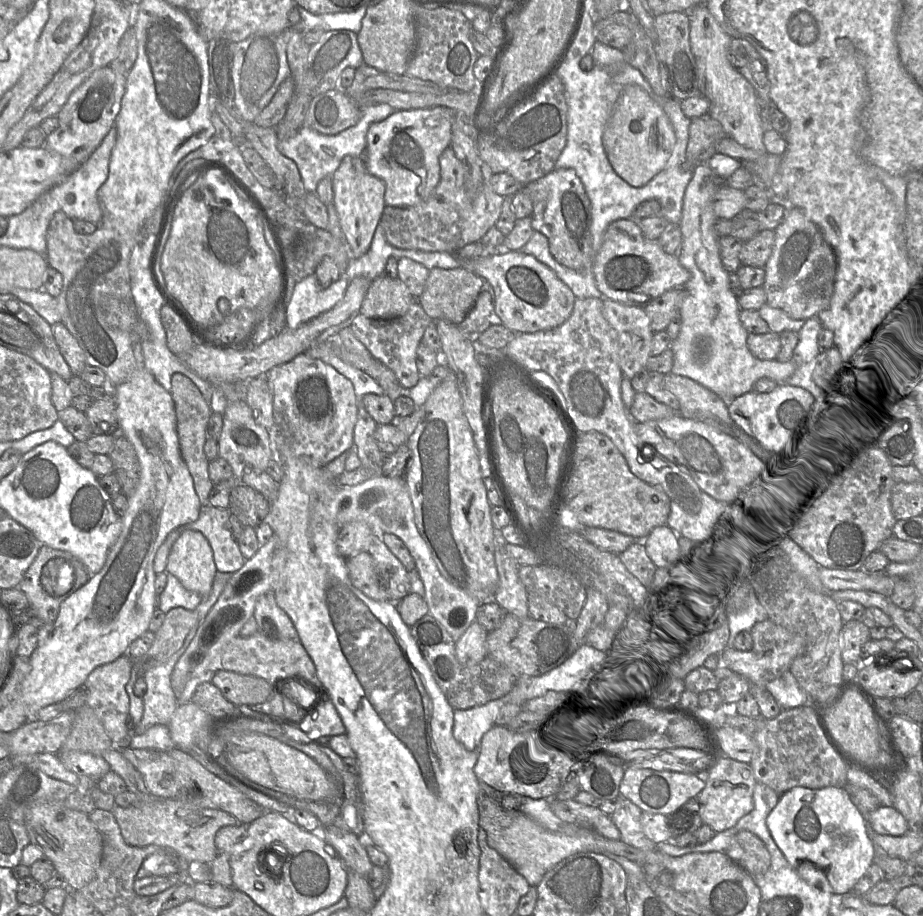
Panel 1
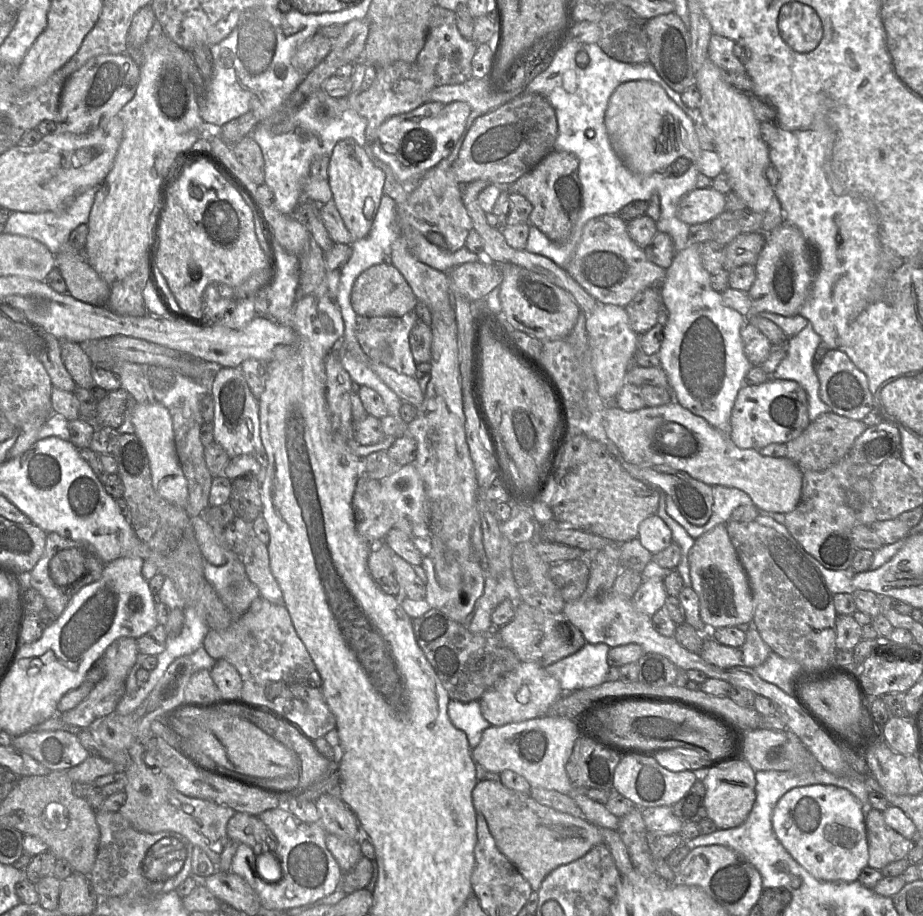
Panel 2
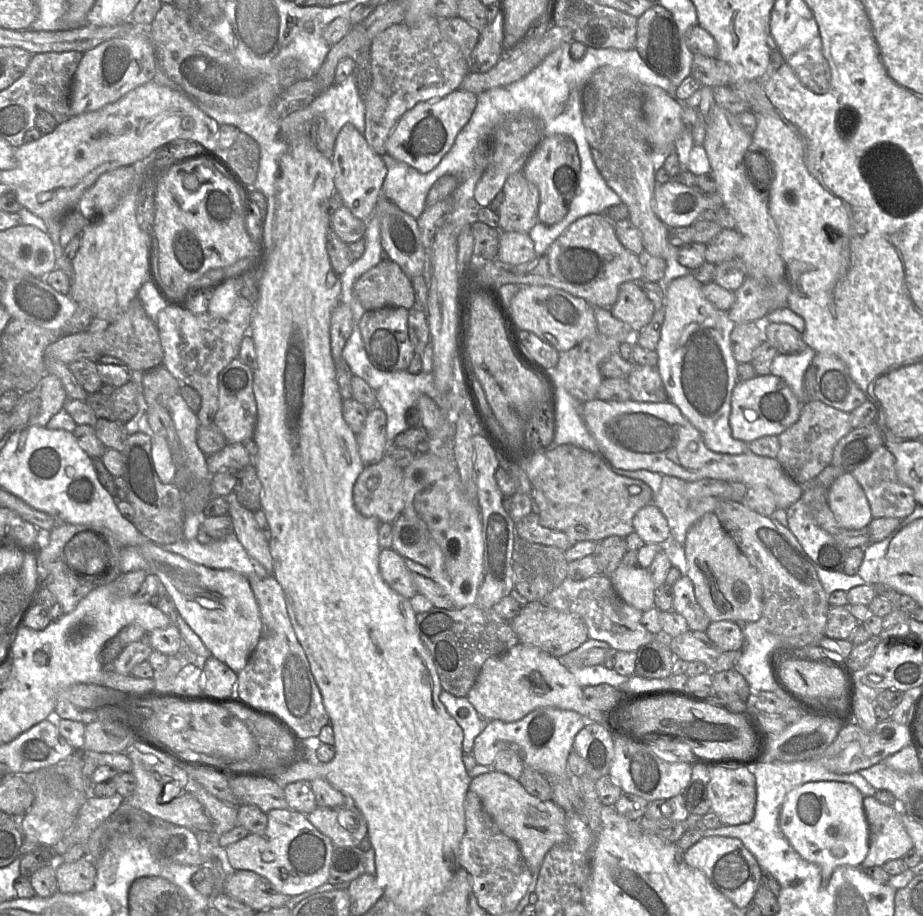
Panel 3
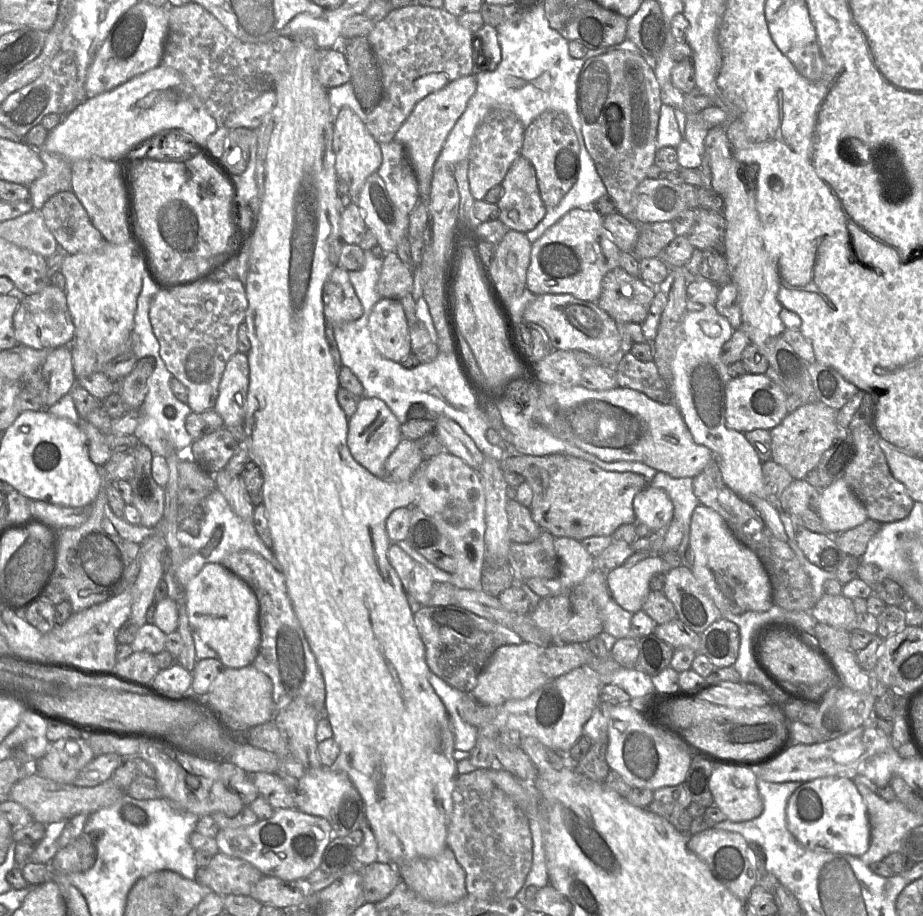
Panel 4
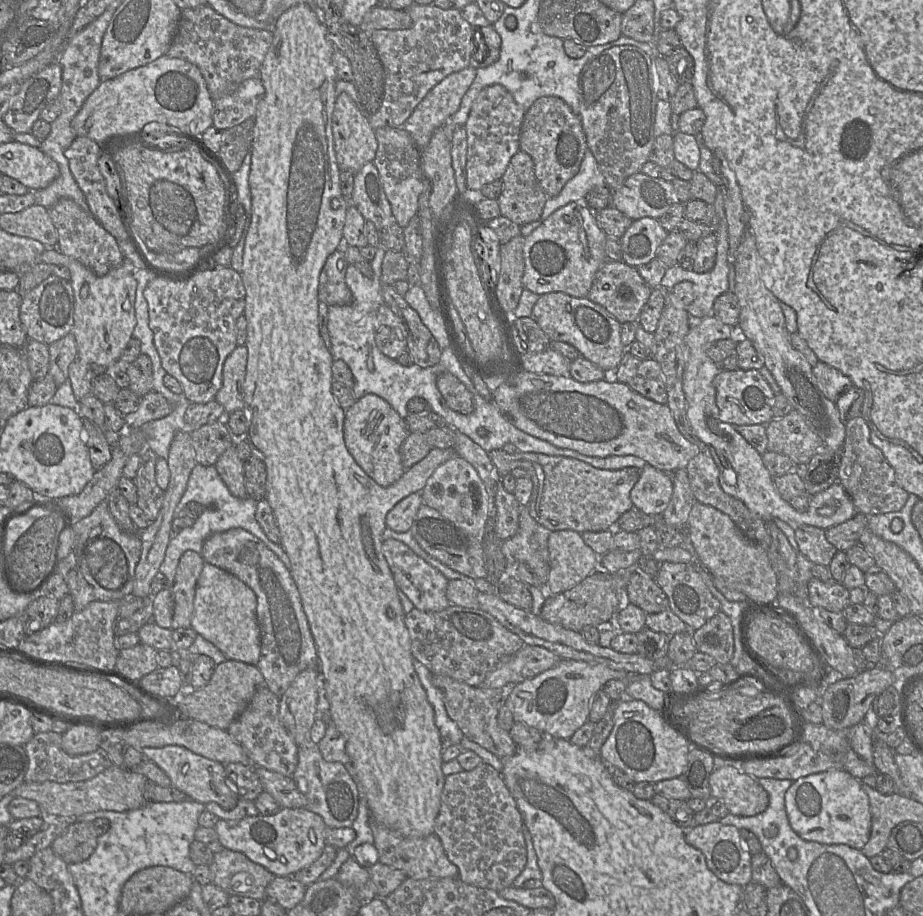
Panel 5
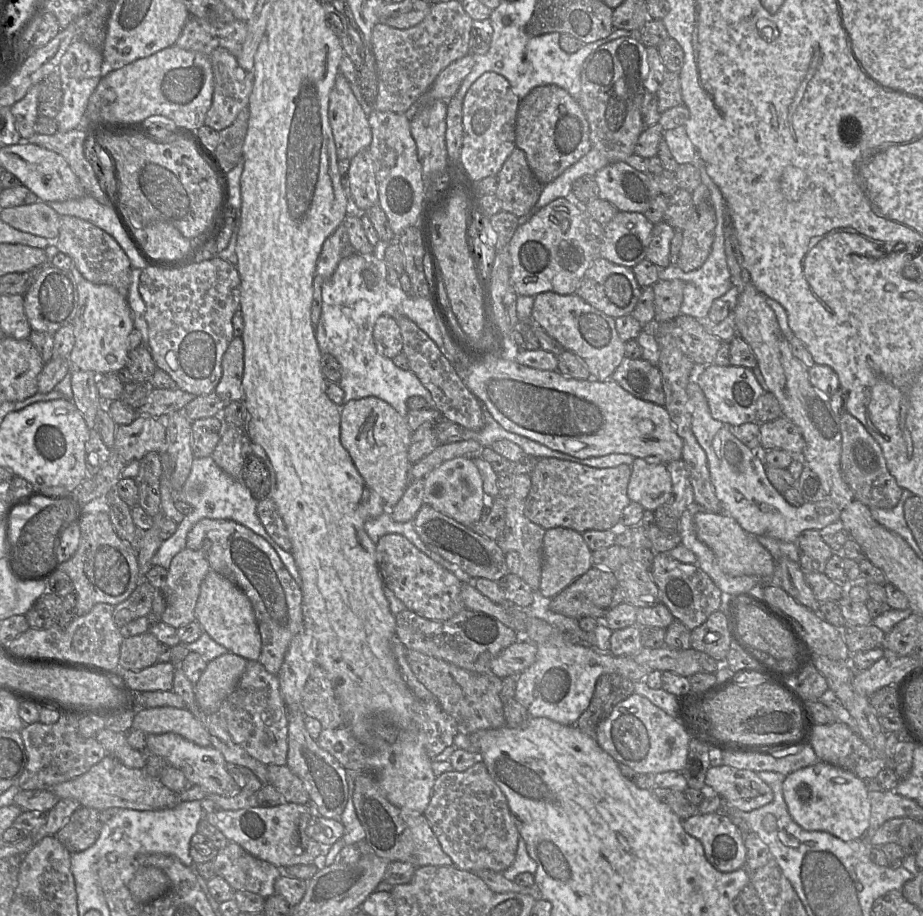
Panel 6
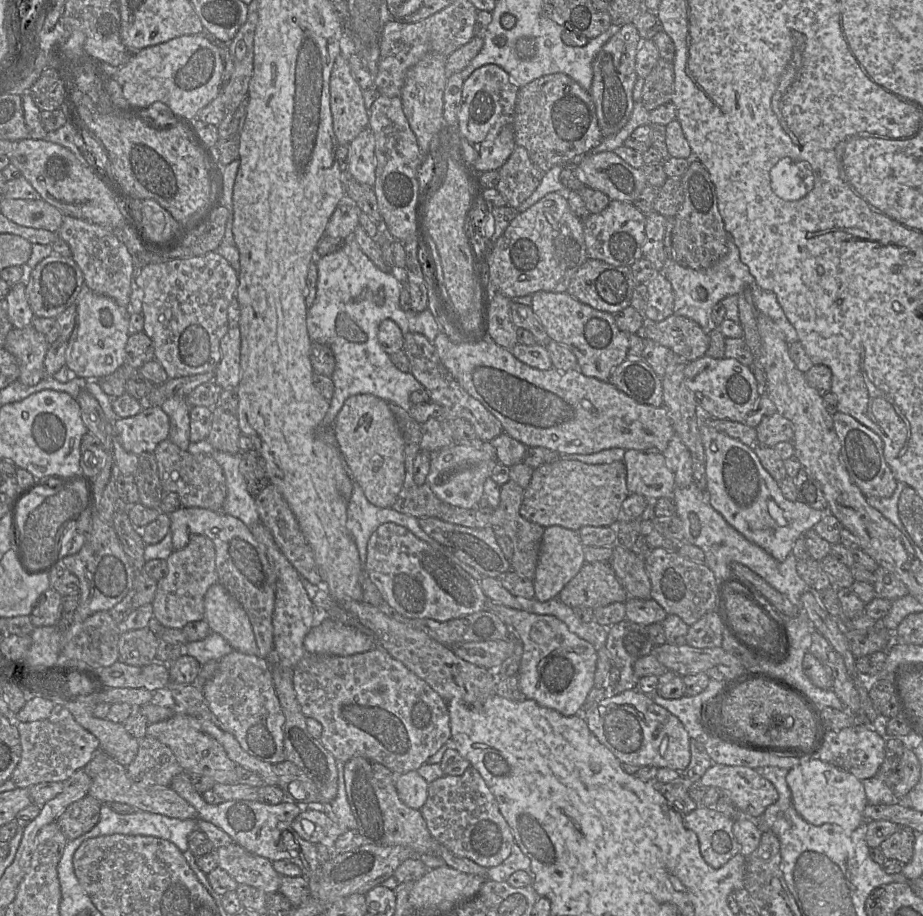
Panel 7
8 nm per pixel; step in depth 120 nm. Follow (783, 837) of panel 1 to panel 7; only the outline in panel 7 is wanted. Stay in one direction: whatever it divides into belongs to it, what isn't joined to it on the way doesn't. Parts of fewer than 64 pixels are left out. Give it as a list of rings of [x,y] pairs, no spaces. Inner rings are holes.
[[[807,758],[790,769],[786,782],[792,794],[797,813],[814,826],[835,824],[845,832],[852,832],[864,821],[864,808],[868,804],[862,782],[851,773],[818,758]]]

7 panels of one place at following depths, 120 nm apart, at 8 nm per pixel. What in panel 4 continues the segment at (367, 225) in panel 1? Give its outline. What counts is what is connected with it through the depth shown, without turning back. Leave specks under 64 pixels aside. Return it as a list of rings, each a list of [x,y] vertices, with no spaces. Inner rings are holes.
[[[342,107],[334,119],[332,146],[337,177],[347,183],[352,202],[356,202],[366,178],[377,172],[381,165],[379,143],[368,132],[365,123],[349,107]]]

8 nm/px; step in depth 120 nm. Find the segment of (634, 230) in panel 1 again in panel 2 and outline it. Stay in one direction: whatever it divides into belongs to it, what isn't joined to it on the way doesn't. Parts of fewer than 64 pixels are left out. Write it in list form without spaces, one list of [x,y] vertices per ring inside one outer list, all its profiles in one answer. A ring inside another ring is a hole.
[[[601,215],[585,224],[581,240],[565,270],[598,302],[622,307],[642,290],[660,286],[666,275],[666,269],[649,261],[644,249],[630,238],[627,222],[618,215]]]

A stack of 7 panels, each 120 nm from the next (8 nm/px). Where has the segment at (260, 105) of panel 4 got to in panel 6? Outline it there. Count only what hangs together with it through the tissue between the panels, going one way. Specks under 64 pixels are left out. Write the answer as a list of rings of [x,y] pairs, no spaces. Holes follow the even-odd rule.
[[[225,48],[214,49],[209,58],[214,77],[214,91],[205,124],[221,131],[234,122],[243,108],[248,107],[254,79],[253,73],[246,74],[236,58]]]

